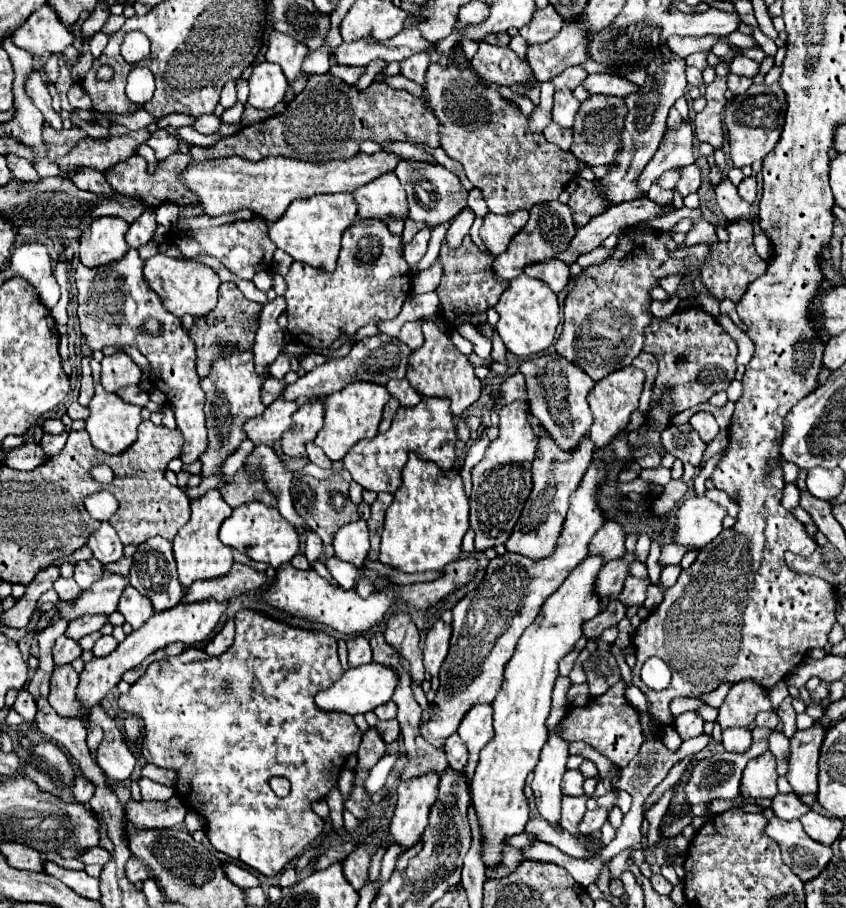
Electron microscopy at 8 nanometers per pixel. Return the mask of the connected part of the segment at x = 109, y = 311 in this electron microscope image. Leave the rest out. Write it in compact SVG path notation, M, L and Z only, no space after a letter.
M132 249L124 255L124 259L108 263L108 267L90 269L78 263L74 277L78 287L80 331L92 351L114 345L134 345L150 361L150 381L166 395L168 403L174 407L176 425L186 441L180 459L182 463L194 463L208 449L204 391L200 387L200 377L196 371L196 345L192 343L180 319L164 311L160 297L146 285L144 279L136 281L134 275L142 275L142 259L138 251Z

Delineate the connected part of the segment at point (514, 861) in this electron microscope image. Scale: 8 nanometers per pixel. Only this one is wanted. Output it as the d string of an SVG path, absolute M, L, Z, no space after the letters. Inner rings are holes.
M506 845L506 847L504 847L504 859L502 859L500 867L496 867L496 875L506 877L508 873L512 873L512 871L518 867L520 861L522 861L520 851L514 849L514 847L510 847L510 845Z

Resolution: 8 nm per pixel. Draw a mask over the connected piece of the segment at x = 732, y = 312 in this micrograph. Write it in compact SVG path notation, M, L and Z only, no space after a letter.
M724 299L720 304L720 313L721 315L726 315L731 318L731 320L740 327L744 332L746 332L746 326L742 323L742 320L738 316L735 303L730 301L729 299Z

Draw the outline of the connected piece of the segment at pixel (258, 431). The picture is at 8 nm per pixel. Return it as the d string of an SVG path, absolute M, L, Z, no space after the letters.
M276 399L272 405L266 407L266 411L258 417L252 417L244 423L244 431L248 435L248 439L254 445L268 445L272 447L274 443L278 443L282 439L282 435L286 431L292 429L292 415L296 411L296 403L294 401L282 401Z

